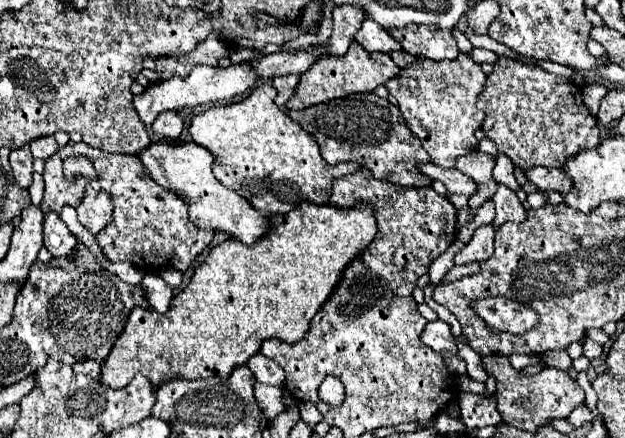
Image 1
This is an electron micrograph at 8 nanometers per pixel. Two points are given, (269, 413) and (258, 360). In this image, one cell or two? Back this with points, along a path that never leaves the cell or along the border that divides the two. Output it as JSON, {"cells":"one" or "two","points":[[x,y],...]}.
{"cells":"two","points":[[257,382],[282,388]]}

